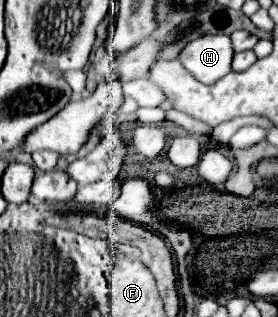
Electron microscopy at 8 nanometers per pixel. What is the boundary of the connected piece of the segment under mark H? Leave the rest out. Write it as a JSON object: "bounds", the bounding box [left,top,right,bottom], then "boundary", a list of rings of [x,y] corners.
{"bounds":[178,35,232,85],"boundary":[[[204,35],[190,41],[178,55],[178,61],[200,81],[212,85],[230,73],[232,45],[228,35]]]}

